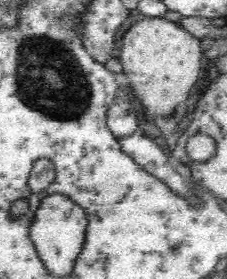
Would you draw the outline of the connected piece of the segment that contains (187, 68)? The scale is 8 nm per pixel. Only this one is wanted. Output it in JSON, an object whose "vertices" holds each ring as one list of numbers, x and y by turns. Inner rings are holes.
{"vertices":[[135,16,123,28,122,47,120,47,119,61,123,67,123,73,126,74,132,93,141,101,147,117,156,119,158,115,170,115,174,107,190,95,192,87,196,87,200,76,202,75,203,57,200,40,194,37,190,32,181,27,179,22,172,22,160,17]]}

